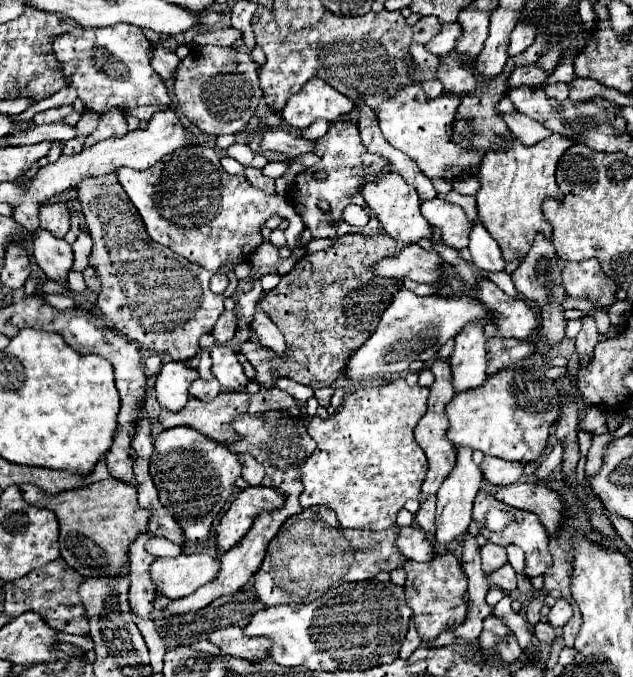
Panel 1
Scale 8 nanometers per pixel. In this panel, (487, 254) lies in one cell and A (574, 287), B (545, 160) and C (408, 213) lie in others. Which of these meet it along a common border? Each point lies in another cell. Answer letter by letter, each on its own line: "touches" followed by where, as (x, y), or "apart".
A: apart
B: touches (493, 239)
C: apart

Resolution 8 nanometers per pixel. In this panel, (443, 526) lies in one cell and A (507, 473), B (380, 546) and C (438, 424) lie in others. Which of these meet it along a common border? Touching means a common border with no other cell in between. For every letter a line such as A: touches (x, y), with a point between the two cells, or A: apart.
A: touches (481, 474)
B: apart
C: touches (450, 471)

